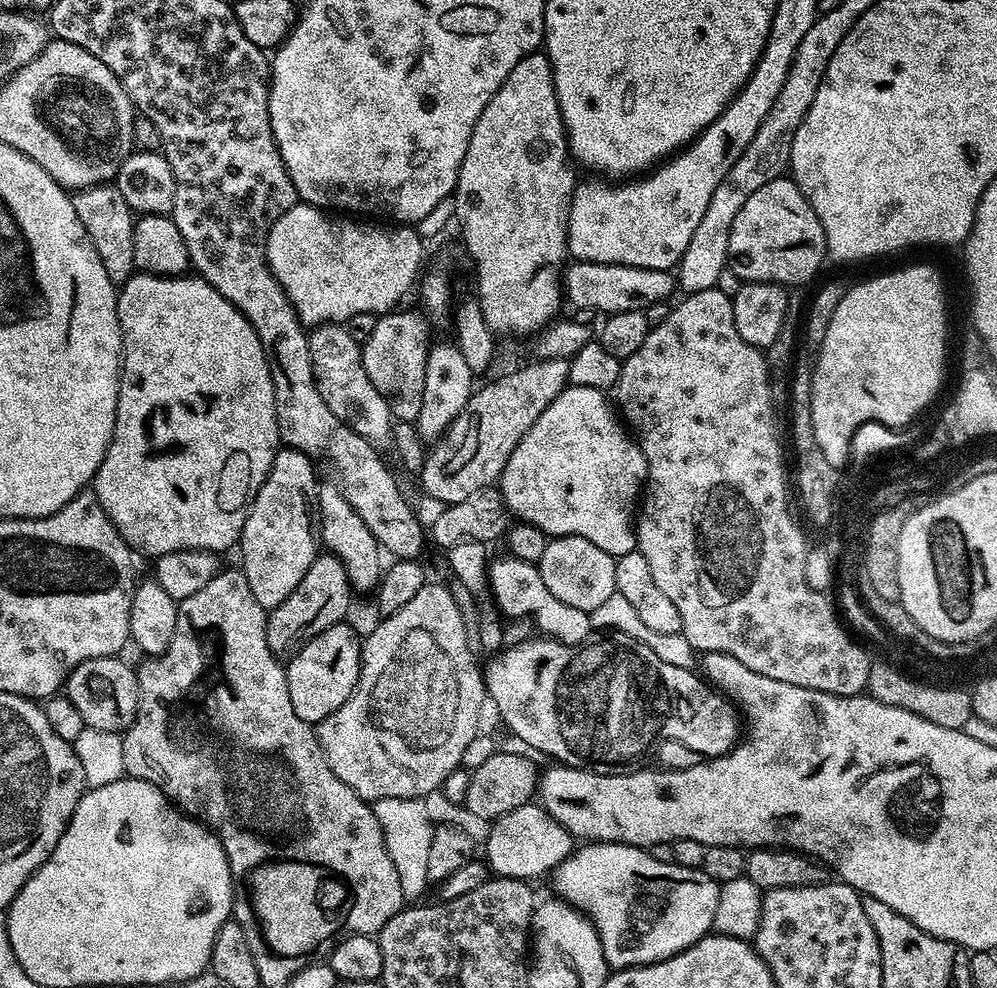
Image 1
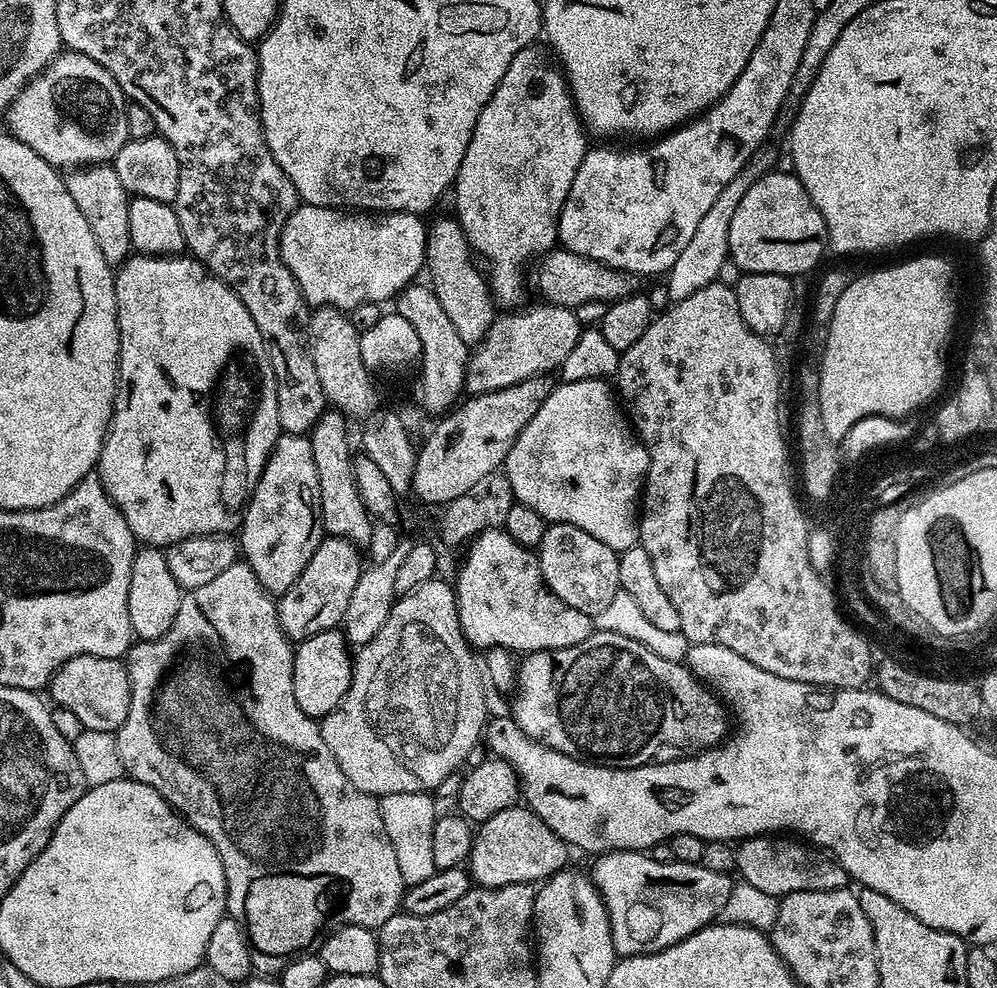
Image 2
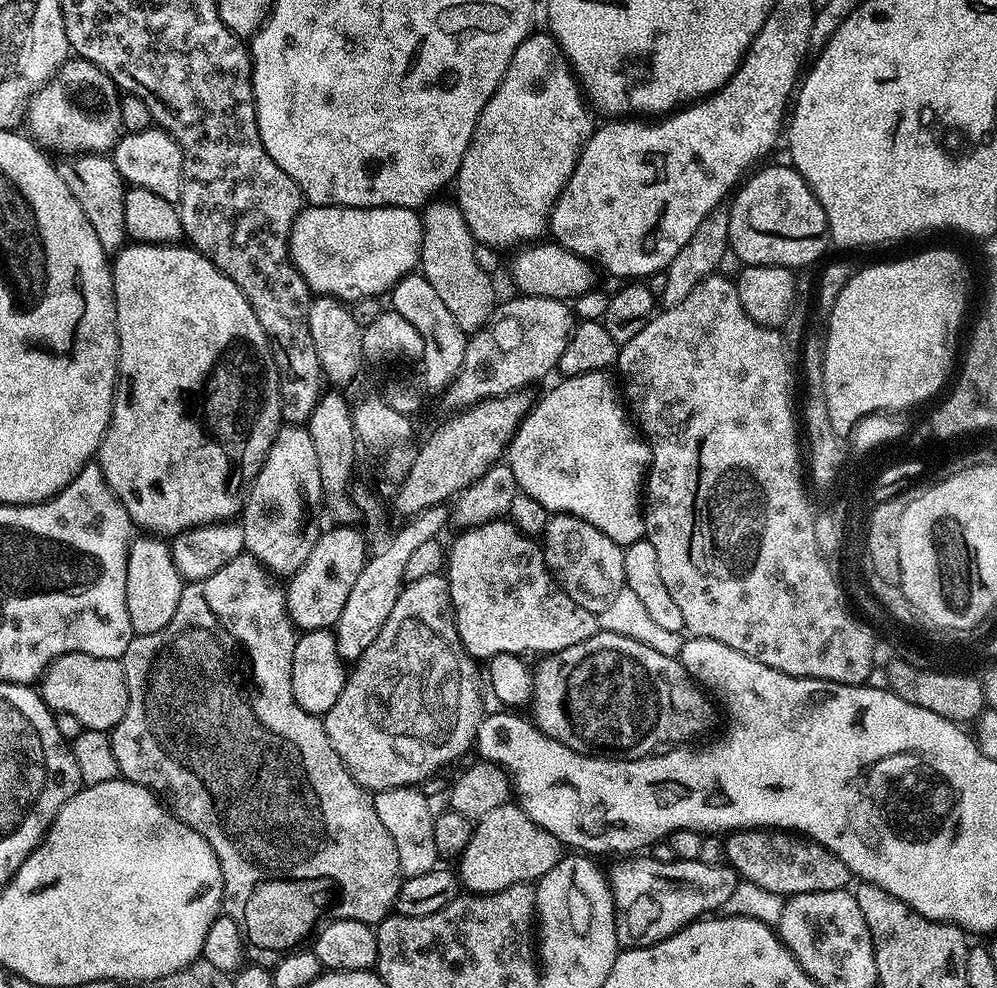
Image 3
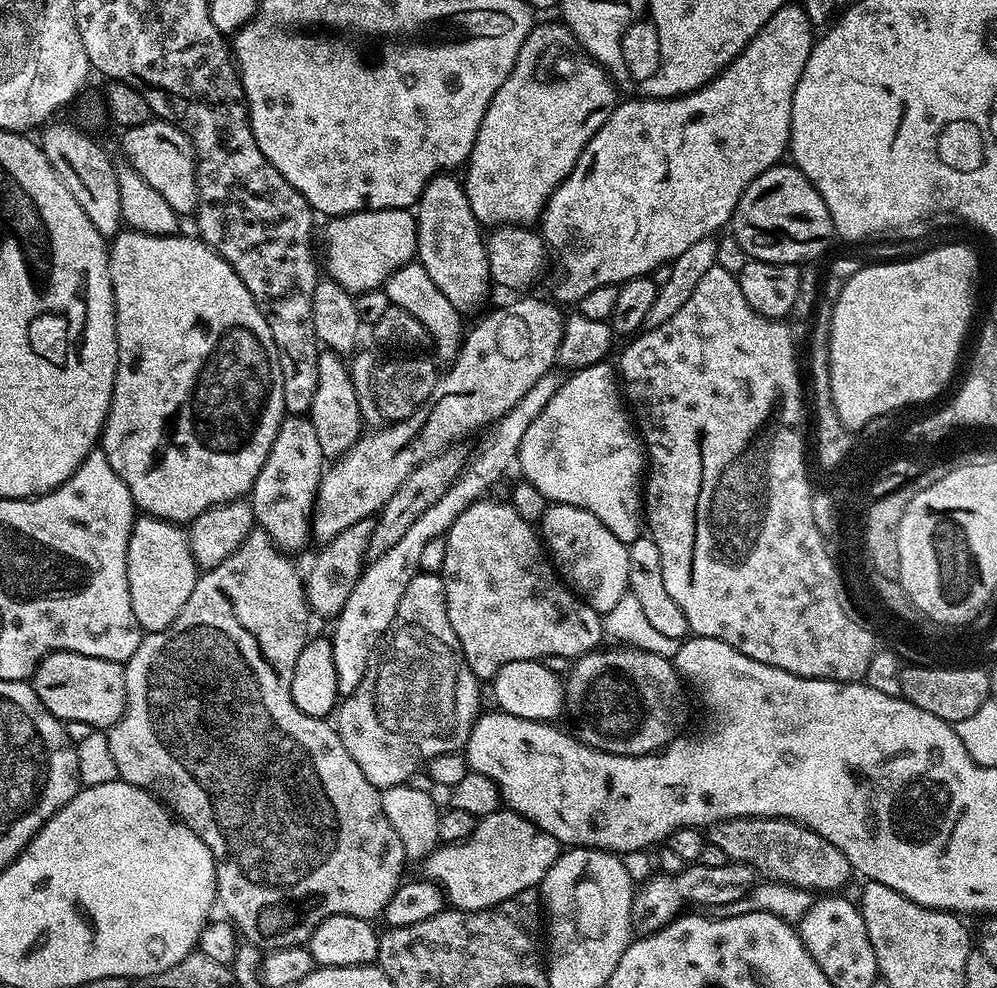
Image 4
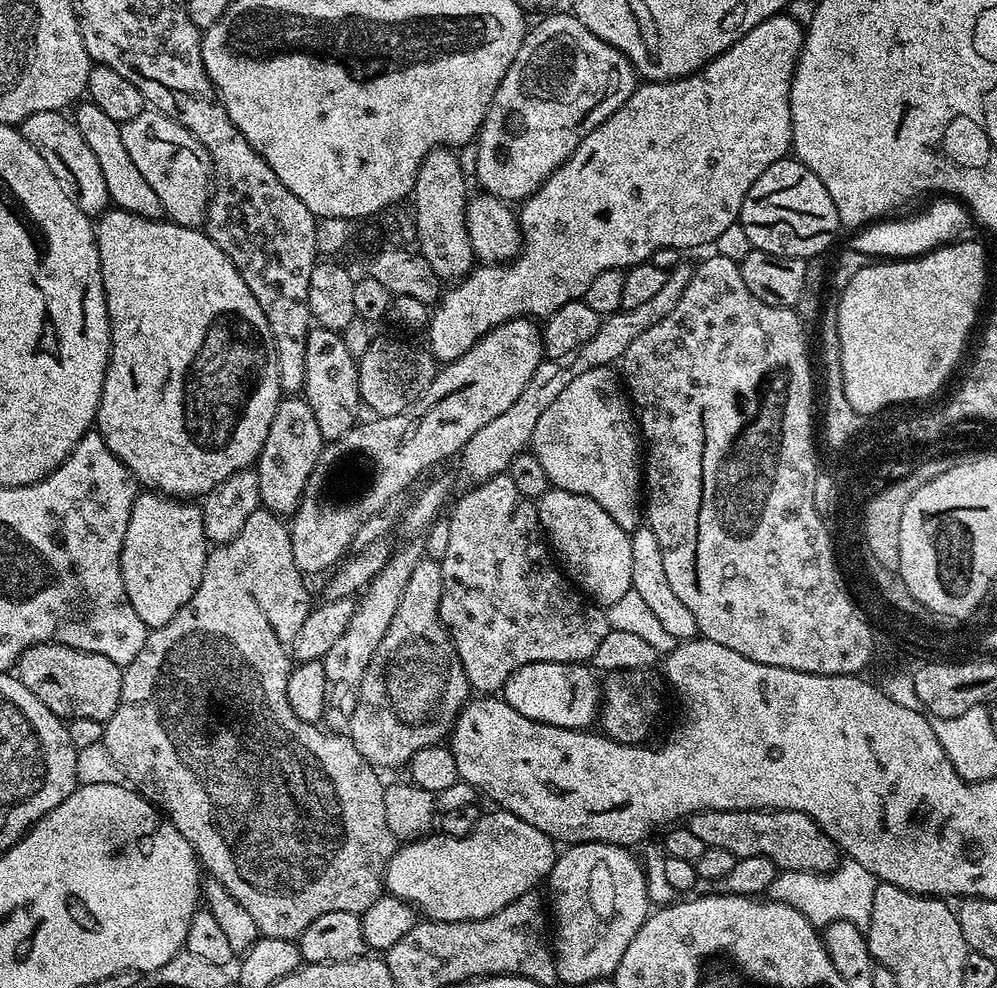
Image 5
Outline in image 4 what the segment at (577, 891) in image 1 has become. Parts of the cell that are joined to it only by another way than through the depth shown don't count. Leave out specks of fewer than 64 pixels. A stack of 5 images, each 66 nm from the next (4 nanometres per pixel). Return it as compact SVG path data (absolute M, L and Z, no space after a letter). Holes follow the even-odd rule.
M699 862L689 863L680 872L656 874L653 880L635 889L632 898L632 926L637 933L647 934L664 928L669 921L685 911L687 904L701 904L704 910L719 910L723 904L733 904L747 896L748 891L758 883L758 874L748 864L729 862L726 866L702 866Z

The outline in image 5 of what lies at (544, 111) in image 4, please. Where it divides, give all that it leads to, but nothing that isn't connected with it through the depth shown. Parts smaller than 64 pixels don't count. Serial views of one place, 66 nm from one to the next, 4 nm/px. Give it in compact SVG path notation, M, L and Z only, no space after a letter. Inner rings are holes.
M571 11L555 12L541 15L544 17L525 31L522 46L514 62L510 62L510 70L506 70L506 78L502 78L474 141L474 180L481 184L479 187L483 191L505 202L523 202L533 196L542 182L546 182L546 178L550 178L550 174L554 174L554 170L578 150L582 138L606 122L606 118L610 118L610 114L614 114L614 110L618 110L638 86L638 73L621 52L602 42L598 34L586 30Z

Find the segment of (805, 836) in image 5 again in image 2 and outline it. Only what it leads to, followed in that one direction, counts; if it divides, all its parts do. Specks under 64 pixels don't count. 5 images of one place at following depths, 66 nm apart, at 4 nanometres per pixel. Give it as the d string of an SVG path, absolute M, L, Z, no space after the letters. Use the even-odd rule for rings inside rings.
M780 834L747 836L745 840L739 841L734 849L735 871L740 872L739 879L777 898L802 890L842 890L850 884L846 869L832 859L829 853L796 838L785 838Z

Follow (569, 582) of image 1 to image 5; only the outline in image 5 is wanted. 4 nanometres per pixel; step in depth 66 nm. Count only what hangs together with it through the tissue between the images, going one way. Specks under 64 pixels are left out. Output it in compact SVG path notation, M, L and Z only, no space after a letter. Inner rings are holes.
M549 487L548 491L540 495L536 513L555 559L562 565L563 571L573 585L593 604L598 604L606 610L611 604L618 602L622 594L632 591L630 578L632 537L629 532L622 530L622 526L618 526L618 522L614 522L614 518L610 518L610 514L606 514L606 510L602 510L602 506L598 506L598 502L594 502L594 498L586 498L570 490Z

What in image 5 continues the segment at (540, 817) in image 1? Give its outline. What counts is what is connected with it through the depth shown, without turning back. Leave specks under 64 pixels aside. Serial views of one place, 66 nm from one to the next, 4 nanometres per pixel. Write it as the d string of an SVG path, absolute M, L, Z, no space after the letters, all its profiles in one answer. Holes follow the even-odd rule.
M503 810L491 811L485 811L474 830L465 836L429 834L397 847L384 871L385 889L407 900L427 919L444 922L490 918L490 914L498 914L498 910L514 902L514 898L533 891L536 883L539 880L541 883L552 871L558 855L557 845L538 826L530 826L530 822Z

